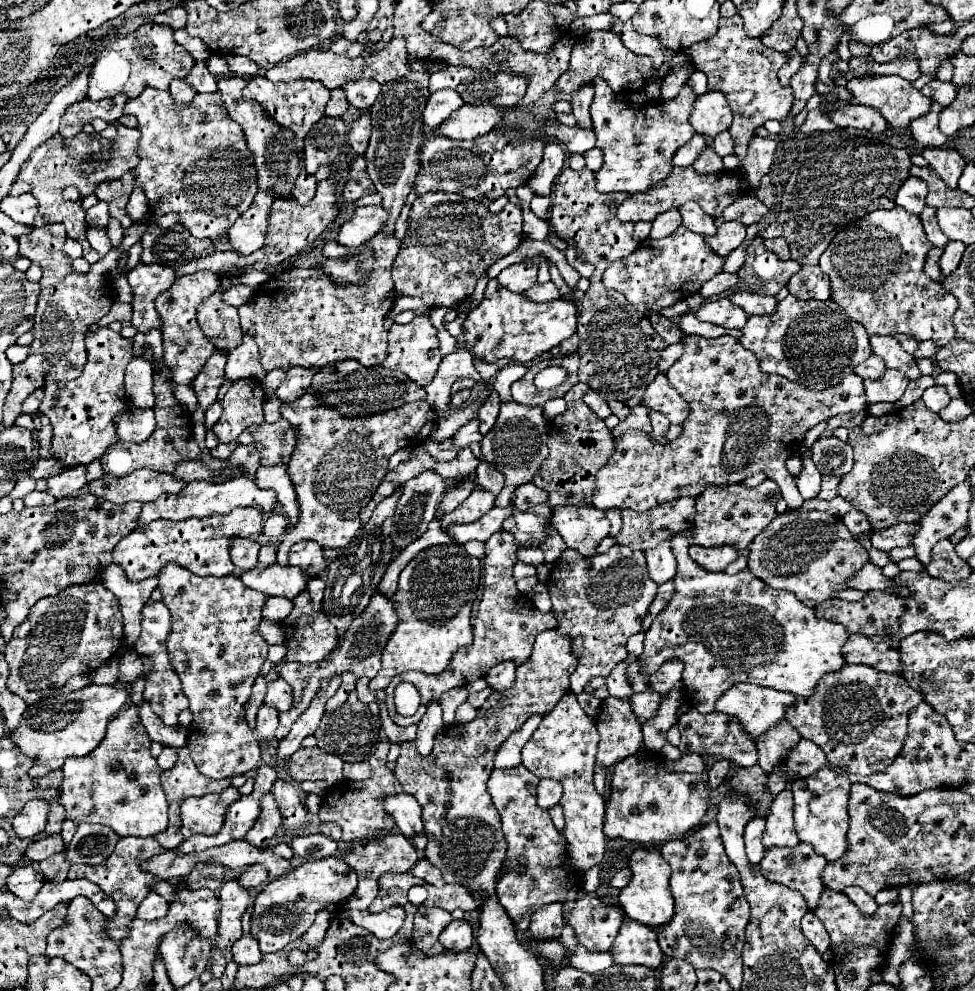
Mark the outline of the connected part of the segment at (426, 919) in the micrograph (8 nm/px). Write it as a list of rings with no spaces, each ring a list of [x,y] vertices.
[[[421,906],[415,914],[415,932],[413,942],[419,950],[425,954],[441,954],[445,948],[439,942],[439,934],[445,930],[445,926],[451,922],[451,914],[441,908],[425,908]]]

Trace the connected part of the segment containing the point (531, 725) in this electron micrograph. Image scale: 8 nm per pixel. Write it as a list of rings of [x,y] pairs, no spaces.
[[[533,716],[531,720],[527,720],[521,730],[513,732],[497,750],[495,756],[495,768],[515,768],[521,764],[521,748],[525,746],[525,742],[531,738],[531,734],[535,732],[535,728],[539,726],[541,716]]]

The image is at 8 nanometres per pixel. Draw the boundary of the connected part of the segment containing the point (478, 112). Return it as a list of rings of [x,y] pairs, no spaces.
[[[463,104],[449,116],[445,126],[437,126],[437,134],[451,140],[469,140],[487,134],[501,118],[505,108],[499,108],[499,114],[485,114],[485,106]]]

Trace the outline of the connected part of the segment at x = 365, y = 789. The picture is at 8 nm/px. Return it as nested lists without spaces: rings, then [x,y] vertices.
[[[383,740],[377,750],[371,754],[369,758],[369,766],[371,766],[371,778],[363,780],[363,782],[349,782],[343,780],[337,786],[333,786],[331,794],[323,798],[321,802],[321,810],[319,810],[319,820],[321,822],[335,822],[341,826],[343,830],[343,842],[351,844],[351,842],[367,842],[373,836],[383,836],[389,834],[391,830],[395,830],[395,822],[393,818],[389,818],[389,814],[383,812],[383,802],[385,796],[389,794],[397,794],[401,792],[401,784],[397,782],[397,778],[393,778],[393,772],[387,768],[387,754],[389,754],[389,740]]]

